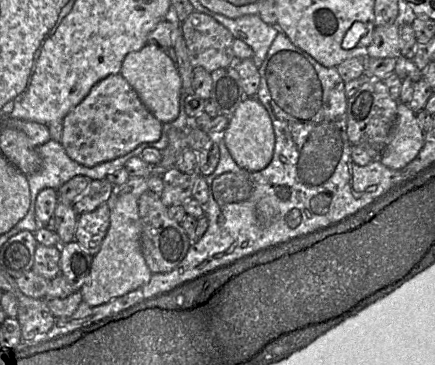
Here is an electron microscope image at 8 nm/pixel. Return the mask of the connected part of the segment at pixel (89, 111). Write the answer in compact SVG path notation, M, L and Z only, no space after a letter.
M119 73L96 83L88 95L63 118L61 144L72 160L93 167L124 156L144 142L158 141L162 124Z

